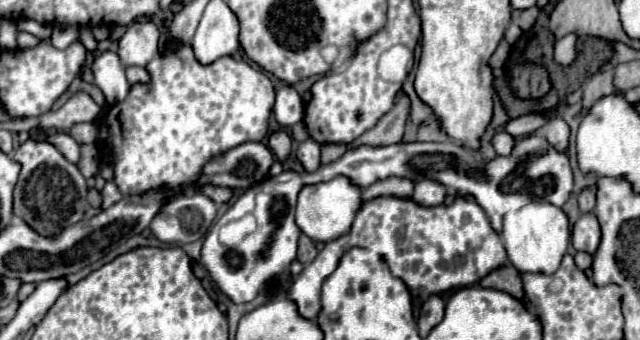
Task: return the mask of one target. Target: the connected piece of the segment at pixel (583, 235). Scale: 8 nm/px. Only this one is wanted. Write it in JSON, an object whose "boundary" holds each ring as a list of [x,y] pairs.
{"boundary":[[[593,213],[581,215],[571,231],[573,247],[577,251],[587,251],[593,255],[597,245],[599,245],[599,239],[601,239],[601,227],[599,227],[597,217]]]}

